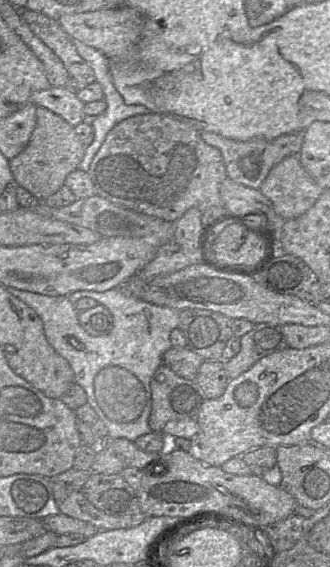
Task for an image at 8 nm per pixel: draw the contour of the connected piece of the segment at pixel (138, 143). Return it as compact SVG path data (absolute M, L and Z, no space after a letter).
M156 113L136 115L114 126L93 158L88 173L98 196L168 222L176 222L190 208L203 212L213 206L221 206L220 186L228 178L219 149L205 143L201 133L189 125L169 115Z

